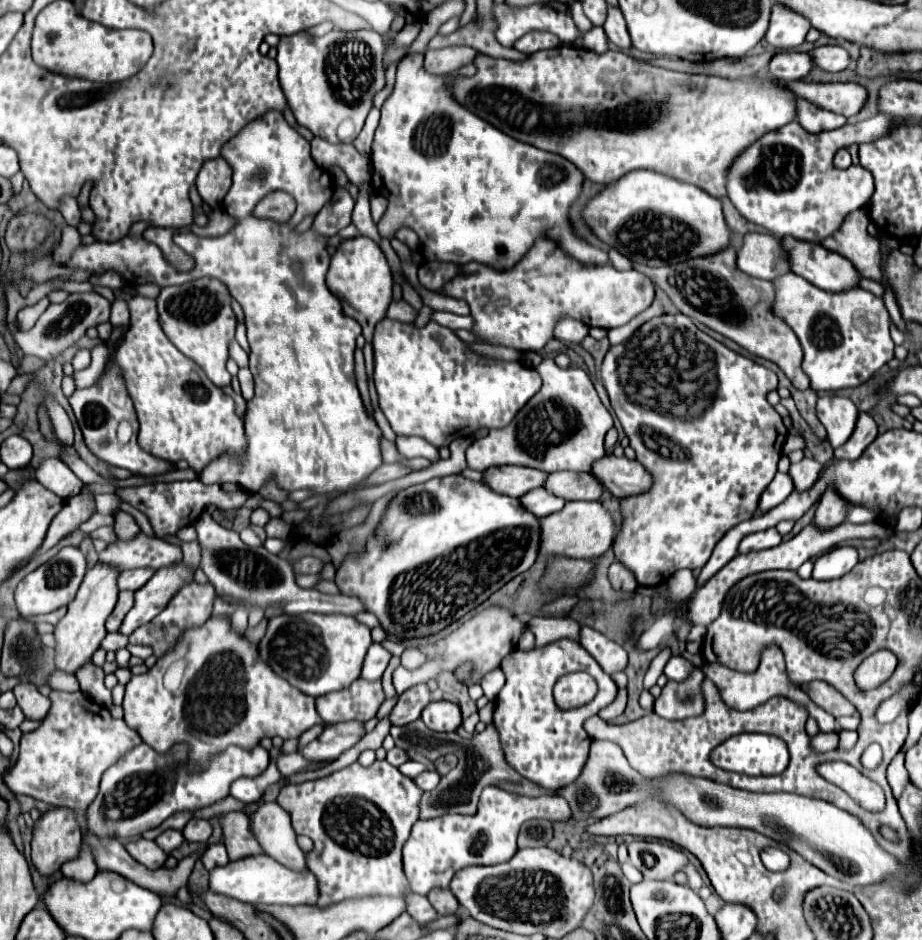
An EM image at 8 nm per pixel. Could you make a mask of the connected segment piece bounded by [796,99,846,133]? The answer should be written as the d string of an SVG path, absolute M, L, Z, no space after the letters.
M798 99L798 117L796 121L810 133L820 133L828 129L838 129L846 123L846 117L832 115L830 111L820 111L818 107L812 107L812 103Z

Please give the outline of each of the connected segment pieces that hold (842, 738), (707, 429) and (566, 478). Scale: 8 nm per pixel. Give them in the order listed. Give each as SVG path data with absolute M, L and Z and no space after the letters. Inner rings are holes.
M842 730L839 733L839 750L850 750L856 744L858 733L856 731Z
M678 313L678 315L664 315L664 317L658 317L658 319L648 321L646 325L642 325L642 327L636 331L636 335L634 335L628 343L620 343L620 345L616 345L616 347L610 347L610 351L606 353L606 357L604 357L604 361L602 361L600 375L602 375L602 383L604 383L604 387L606 387L606 393L608 393L608 397L610 397L612 409L614 409L616 417L620 419L626 437L630 439L630 447L636 451L636 459L638 459L638 461L652 473L652 477L654 477L652 491L648 491L646 495L636 495L636 497L628 497L628 499L620 501L620 503L622 503L624 521L622 521L622 529L620 529L620 539L616 539L616 547L612 549L614 555L616 555L616 559L618 559L620 563L624 563L624 565L636 575L636 581L638 581L640 585L664 583L664 581L668 581L678 569L702 569L702 567L708 563L708 559L710 559L710 555L712 555L716 543L726 535L726 531L732 529L732 527L736 527L738 523L742 523L742 521L746 521L746 519L750 519L750 517L754 515L756 503L758 503L762 491L768 487L768 483L770 483L770 481L774 479L774 475L776 475L776 465L778 465L778 459L780 459L780 455L782 455L782 445L784 445L784 441L786 441L786 435L788 435L788 429L784 427L782 417L776 413L776 409L774 409L774 407L768 403L768 399L766 399L766 395L768 395L770 391L774 391L776 385L778 385L776 373L770 371L770 369L766 369L766 367L762 367L762 365L758 365L758 363L754 363L752 359L748 359L748 357L744 357L744 355L740 355L740 353L734 353L732 349L728 349L728 347L722 345L720 341L716 341L716 339L712 339L710 335L702 333L702 331L692 323L690 317ZM658 325L672 325L672 327L678 329L680 333L686 333L686 331L692 333L692 335L696 337L696 343L702 345L702 353L698 353L700 349L696 349L694 355L692 355L692 353L684 353L684 351L676 351L672 345L636 345L636 343L640 343L644 337L650 335L650 329L656 329ZM704 353L708 353L708 359L710 359L710 361L708 361L708 359L702 359L702 357L696 359L696 355L704 355Z
M560 471L548 475L546 491L562 497L566 501L598 501L602 497L602 483L592 473L572 473Z

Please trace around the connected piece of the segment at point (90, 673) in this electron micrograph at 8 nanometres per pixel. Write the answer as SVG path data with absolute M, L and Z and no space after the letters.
M88 663L84 671L76 671L76 679L80 681L80 689L84 695L94 699L102 707L112 707L112 695L104 687L104 671L94 663Z

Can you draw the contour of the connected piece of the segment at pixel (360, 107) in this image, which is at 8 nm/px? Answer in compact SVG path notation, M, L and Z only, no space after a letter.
M308 31L280 37L278 67L280 87L296 121L316 137L330 143L352 143L372 109L374 95L386 85L384 55L388 45L372 31L330 31L324 37L312 37Z

